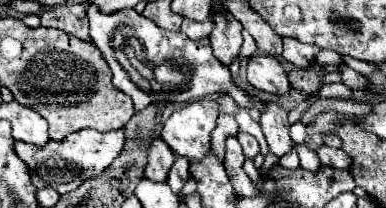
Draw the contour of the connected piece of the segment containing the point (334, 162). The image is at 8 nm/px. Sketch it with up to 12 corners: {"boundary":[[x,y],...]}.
{"boundary":[[319,146],[321,164],[347,170],[351,160],[341,148]]}

